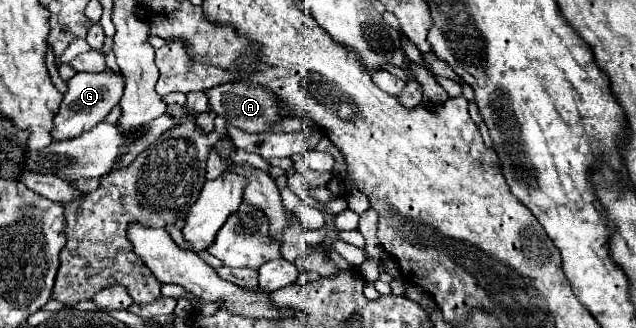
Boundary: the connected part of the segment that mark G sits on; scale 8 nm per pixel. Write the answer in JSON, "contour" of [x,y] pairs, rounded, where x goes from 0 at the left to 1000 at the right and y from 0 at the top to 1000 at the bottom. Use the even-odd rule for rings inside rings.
{"contour":[[[171,213],[171,220],[156,220],[156,226],[137,226],[137,220],[121,220],[108,250],[105,250],[105,280],[99,293],[96,329],[86,348],[83,366],[83,396],[80,415],[86,433],[93,427],[112,427],[143,390],[149,378],[162,372],[165,354],[175,341],[178,323],[187,317],[193,293],[193,238],[190,226]]]}

